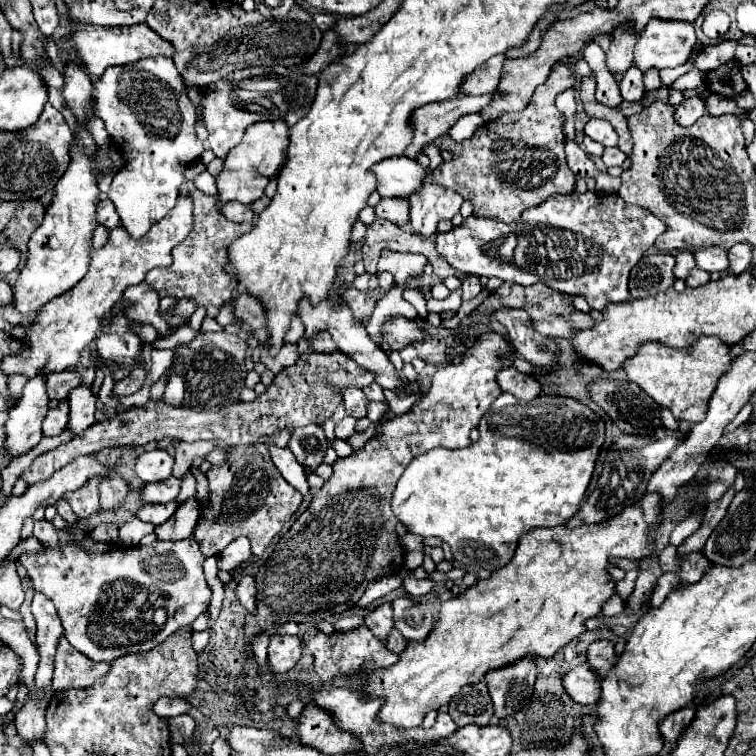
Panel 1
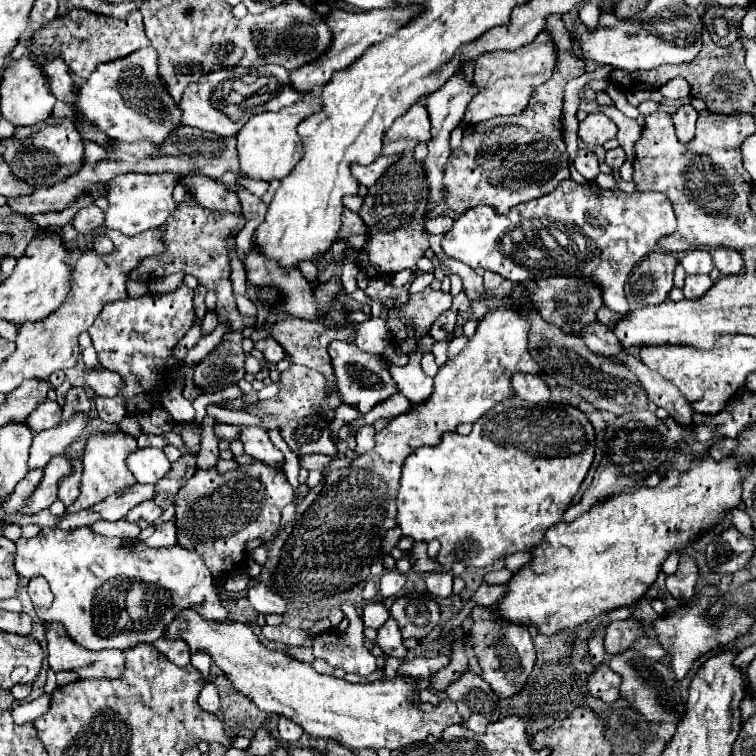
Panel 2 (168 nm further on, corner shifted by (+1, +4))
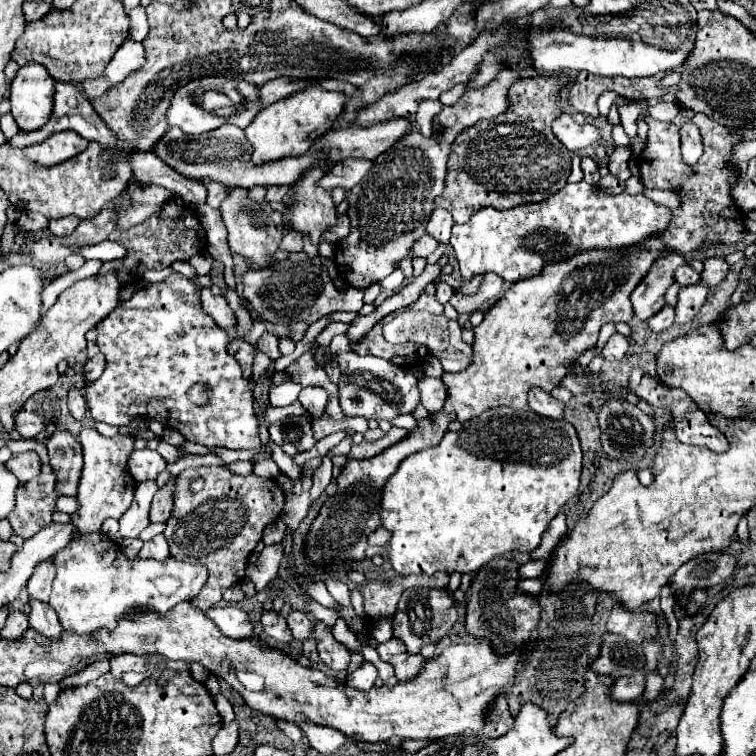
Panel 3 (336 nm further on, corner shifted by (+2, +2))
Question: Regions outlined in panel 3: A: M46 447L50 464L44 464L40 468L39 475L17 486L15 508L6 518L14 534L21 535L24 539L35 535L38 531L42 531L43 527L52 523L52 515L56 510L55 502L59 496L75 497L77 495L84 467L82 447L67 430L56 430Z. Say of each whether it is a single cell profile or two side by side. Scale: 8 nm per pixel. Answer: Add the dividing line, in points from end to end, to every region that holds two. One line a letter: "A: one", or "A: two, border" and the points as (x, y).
A: two, border (50, 464), (49, 466), (55, 478), (55, 491), (59, 495)

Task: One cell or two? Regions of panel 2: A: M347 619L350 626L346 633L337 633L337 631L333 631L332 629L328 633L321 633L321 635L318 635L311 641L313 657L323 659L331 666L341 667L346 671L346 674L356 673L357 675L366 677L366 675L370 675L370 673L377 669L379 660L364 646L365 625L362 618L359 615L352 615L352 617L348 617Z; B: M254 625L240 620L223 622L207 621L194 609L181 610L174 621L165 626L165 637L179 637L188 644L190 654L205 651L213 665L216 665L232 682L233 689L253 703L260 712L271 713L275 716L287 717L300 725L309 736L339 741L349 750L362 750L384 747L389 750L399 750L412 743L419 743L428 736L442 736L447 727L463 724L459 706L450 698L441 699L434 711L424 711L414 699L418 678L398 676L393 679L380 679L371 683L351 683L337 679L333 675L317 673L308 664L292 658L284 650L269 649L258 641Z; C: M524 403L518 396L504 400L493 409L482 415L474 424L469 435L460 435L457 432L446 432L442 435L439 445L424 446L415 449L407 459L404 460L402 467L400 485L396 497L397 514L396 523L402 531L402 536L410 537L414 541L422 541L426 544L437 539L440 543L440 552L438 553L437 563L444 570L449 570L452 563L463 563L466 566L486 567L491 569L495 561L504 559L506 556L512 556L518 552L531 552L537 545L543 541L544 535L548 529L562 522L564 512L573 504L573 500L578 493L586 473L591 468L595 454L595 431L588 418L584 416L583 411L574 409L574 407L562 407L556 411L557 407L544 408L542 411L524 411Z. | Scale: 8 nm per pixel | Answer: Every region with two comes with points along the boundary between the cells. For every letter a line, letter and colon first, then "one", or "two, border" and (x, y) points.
A: one
B: one
C: one

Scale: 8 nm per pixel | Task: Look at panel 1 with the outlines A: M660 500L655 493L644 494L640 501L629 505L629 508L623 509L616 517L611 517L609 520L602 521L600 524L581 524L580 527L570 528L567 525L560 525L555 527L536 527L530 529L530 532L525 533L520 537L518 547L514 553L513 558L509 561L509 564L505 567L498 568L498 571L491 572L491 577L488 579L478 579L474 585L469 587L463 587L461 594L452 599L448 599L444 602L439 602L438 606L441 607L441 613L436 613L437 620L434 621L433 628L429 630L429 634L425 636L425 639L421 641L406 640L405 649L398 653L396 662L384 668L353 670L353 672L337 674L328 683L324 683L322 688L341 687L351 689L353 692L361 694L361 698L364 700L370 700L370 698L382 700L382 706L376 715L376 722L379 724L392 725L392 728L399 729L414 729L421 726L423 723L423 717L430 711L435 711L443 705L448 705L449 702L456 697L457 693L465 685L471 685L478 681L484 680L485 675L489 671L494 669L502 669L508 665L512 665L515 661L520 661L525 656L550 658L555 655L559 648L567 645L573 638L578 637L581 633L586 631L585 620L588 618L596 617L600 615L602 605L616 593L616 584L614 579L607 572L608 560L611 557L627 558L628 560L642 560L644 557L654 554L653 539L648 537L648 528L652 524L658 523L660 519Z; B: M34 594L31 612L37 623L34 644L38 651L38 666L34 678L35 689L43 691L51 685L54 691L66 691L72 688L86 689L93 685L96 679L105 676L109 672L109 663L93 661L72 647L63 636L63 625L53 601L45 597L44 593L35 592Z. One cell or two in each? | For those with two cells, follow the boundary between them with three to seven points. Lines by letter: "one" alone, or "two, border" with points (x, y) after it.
A: one
B: two, border (62, 635), (58, 639), (53, 657), (52, 684)

